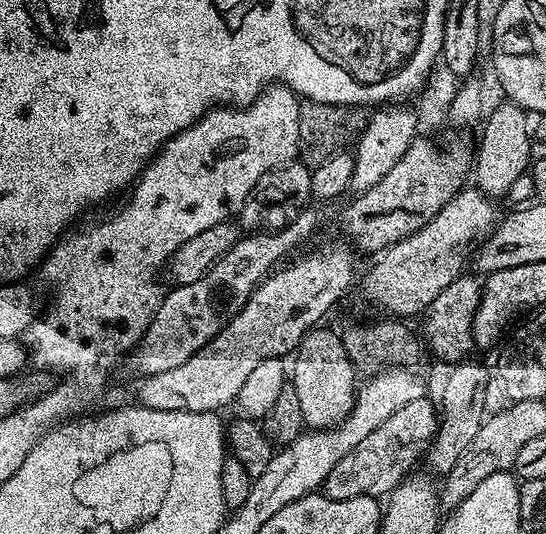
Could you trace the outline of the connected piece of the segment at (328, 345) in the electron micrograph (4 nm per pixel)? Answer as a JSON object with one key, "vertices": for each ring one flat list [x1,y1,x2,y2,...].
{"vertices":[[316,328,310,330,306,336,299,341,298,350,294,351,293,359,289,366,289,385,297,392,297,401,301,404,301,416,304,427,326,428,334,423,343,421,343,417,351,409,351,403,357,393,357,371,355,365,349,360,345,352,345,344,338,333,331,330]]}

